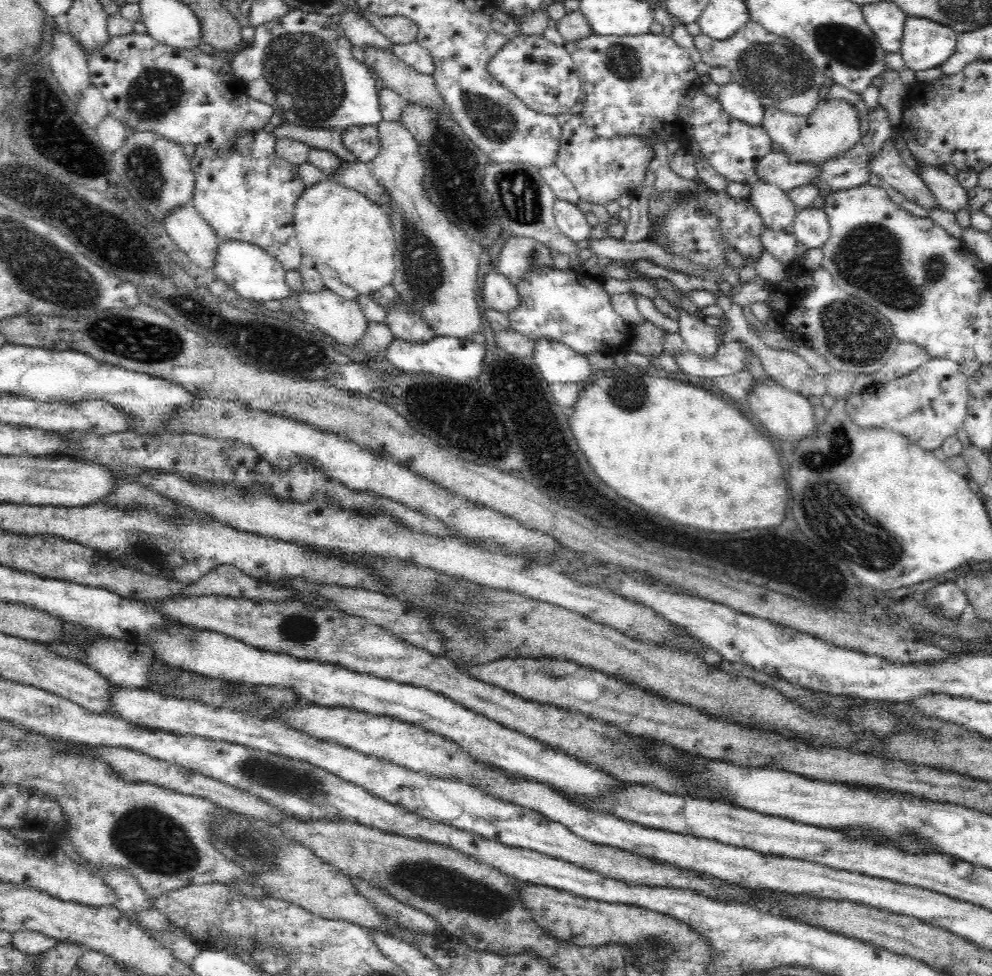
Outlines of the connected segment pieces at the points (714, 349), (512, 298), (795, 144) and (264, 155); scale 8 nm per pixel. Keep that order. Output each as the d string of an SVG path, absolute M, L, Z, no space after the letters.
M680 308L680 318L676 322L688 352L702 358L714 358L714 354L718 354L720 338L716 336L716 330L704 322L704 318L692 316Z
M492 272L492 274L484 276L482 298L484 298L486 308L502 312L506 316L512 310L516 310L518 302L520 302L518 288L504 274L498 274L498 272Z
M822 100L808 116L792 116L774 106L768 106L764 108L762 118L762 128L770 134L774 146L780 148L790 162L808 162L814 166L854 150L854 146L864 138L860 124L860 112L846 100Z
M258 130L258 132L240 132L238 140L234 140L232 148L228 150L212 150L208 146L196 146L194 158L190 160L194 176L196 176L196 186L194 186L194 208L196 212L202 214L204 222L214 228L218 236L218 244L222 242L248 242L254 244L262 250L266 250L270 256L274 256L286 272L298 270L300 260L302 260L302 248L296 238L294 230L294 210L296 210L296 200L300 200L302 192L306 190L302 178L300 178L300 168L286 162L276 154L276 140L274 134Z

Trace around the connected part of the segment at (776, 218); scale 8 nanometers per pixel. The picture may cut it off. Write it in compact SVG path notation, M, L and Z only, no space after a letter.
M754 182L750 184L750 196L746 198L756 208L758 216L764 222L764 228L784 232L786 228L792 230L792 222L796 218L798 208L788 198L788 192L780 190L776 184L768 182Z

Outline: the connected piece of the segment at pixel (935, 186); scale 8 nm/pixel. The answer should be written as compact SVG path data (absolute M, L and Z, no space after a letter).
M918 164L918 174L922 182L928 186L928 190L936 196L938 206L942 210L948 210L952 214L960 210L968 210L970 204L966 194L968 190L964 190L956 178L948 176L942 168L926 166L926 164Z

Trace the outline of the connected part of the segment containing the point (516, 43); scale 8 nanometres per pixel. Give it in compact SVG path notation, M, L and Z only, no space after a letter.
M520 34L510 40L496 56L490 58L488 74L502 86L516 94L528 108L546 114L558 116L568 112L582 94L582 84L574 68L574 60L564 46L548 42L544 36L526 36Z

